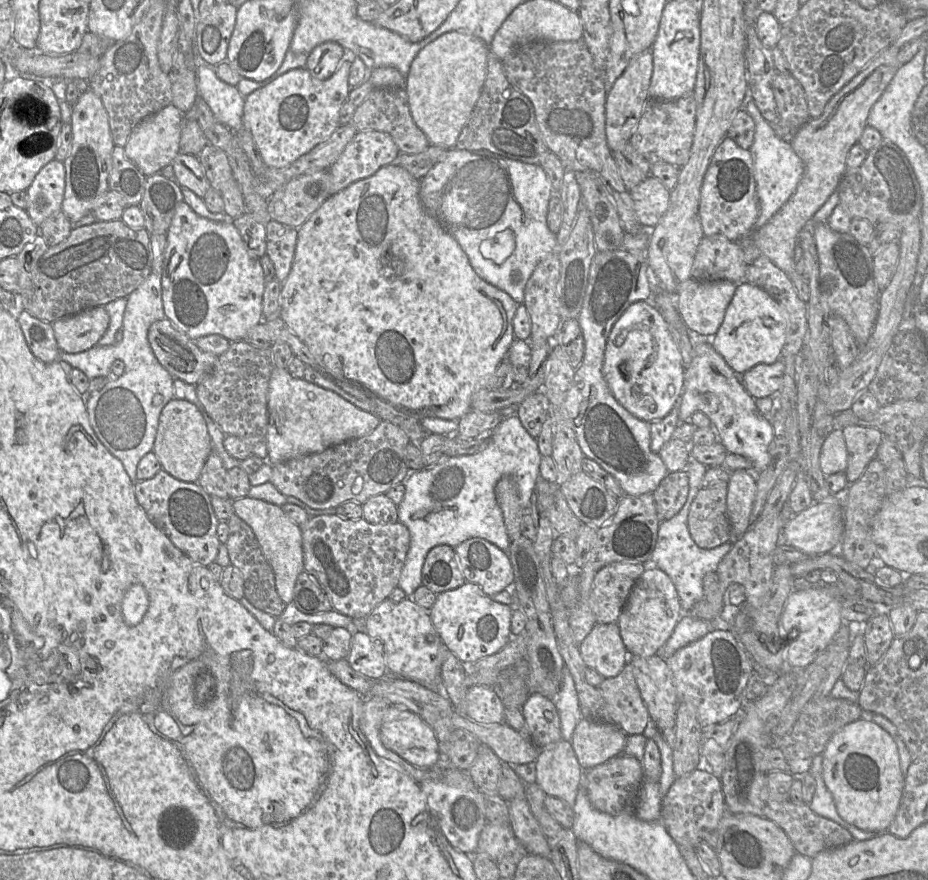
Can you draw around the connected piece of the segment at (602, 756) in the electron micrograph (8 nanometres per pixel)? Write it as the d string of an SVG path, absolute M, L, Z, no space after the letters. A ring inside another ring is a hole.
M582 718L570 742L585 771L622 754L626 740L627 735L615 724Z

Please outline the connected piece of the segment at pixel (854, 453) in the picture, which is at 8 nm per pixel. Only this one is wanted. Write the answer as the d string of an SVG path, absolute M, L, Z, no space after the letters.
M846 426L842 431L848 460L845 474L848 483L852 484L862 476L876 456L884 435L876 428L863 426Z

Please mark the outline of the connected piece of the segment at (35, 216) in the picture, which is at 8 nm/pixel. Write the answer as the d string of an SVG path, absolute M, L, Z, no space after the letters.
M53 159L38 172L33 183L27 189L26 211L37 226L40 226L54 213L62 211L64 191L63 161Z

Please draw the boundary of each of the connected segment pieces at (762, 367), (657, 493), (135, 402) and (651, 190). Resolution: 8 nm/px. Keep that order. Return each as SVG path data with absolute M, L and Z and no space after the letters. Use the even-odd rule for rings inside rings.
M778 359L772 364L758 364L743 374L736 374L754 398L775 397L781 389L785 364Z
M686 469L669 472L652 493L659 520L673 518L683 508L689 493L689 476Z
M152 271L146 280L134 290L127 299L122 328L116 332L115 343L109 346L94 347L79 353L60 352L57 361L65 361L73 368L81 370L89 380L108 376L111 365L115 360L122 360L125 364L124 373L118 378L112 378L101 390L86 396L86 408L90 424L101 443L111 454L117 457L123 464L132 482L138 482L137 466L139 461L148 452L153 451L160 414L165 405L174 398L174 378L159 363L148 341L149 327L156 321L166 318L161 287L161 272Z
M649 175L630 190L634 211L642 227L651 230L667 211L670 190L654 176Z

